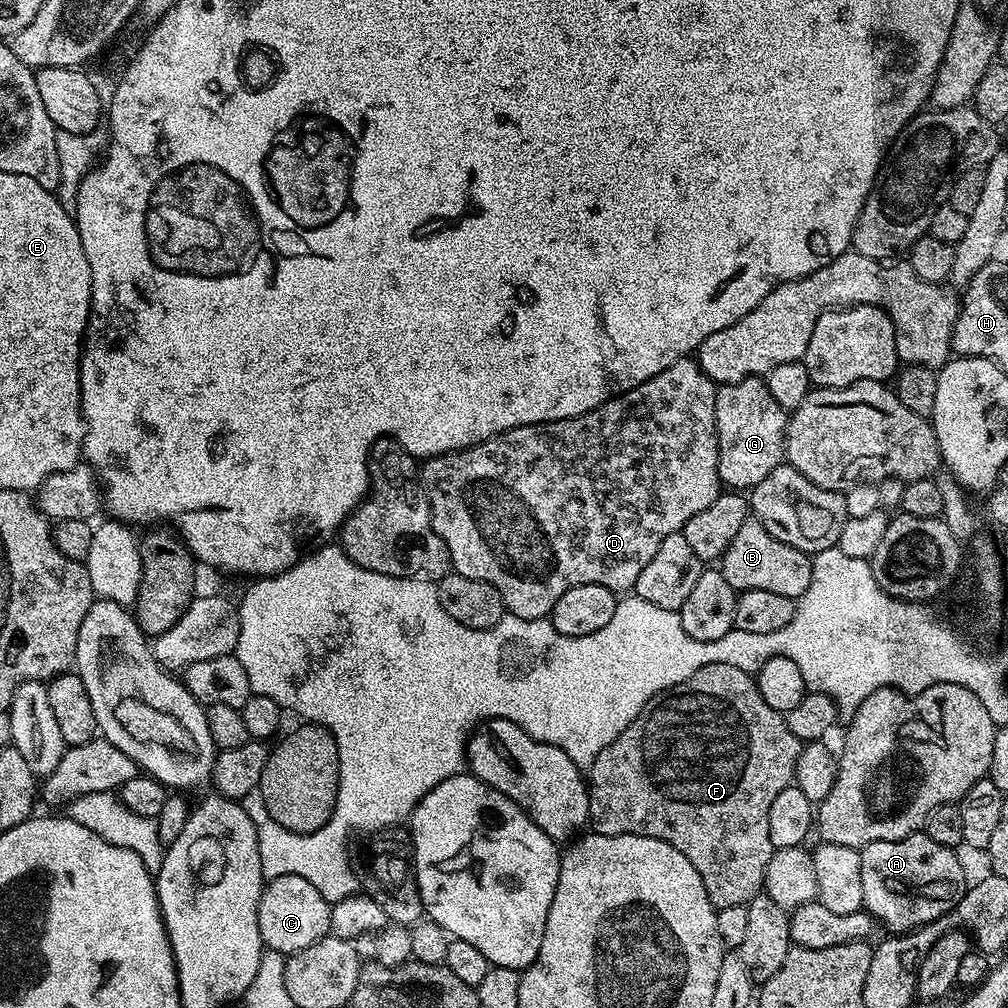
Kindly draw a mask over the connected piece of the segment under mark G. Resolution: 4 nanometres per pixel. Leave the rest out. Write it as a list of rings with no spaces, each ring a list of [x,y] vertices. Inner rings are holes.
[[[748,376],[742,382],[719,385],[716,390],[714,418],[718,434],[718,474],[725,489],[751,490],[784,460],[784,434],[788,431],[789,413],[778,406],[778,402],[774,402],[767,383],[761,377]]]

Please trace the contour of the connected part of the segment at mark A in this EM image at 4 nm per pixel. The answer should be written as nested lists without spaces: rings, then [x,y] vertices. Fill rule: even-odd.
[[[923,834],[894,842],[870,842],[859,849],[864,908],[892,934],[903,934],[934,922],[955,906],[966,891],[964,868],[957,853]]]

